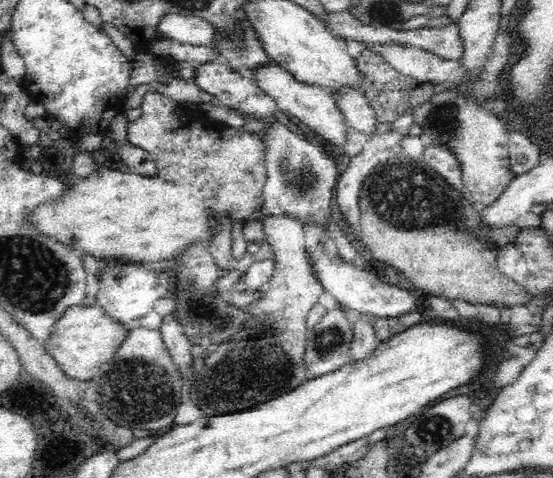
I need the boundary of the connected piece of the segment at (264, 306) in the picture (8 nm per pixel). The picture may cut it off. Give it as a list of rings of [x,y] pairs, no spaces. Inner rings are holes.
[[[281,215],[261,217],[261,220],[265,222],[265,241],[274,250],[275,269],[269,281],[271,287],[261,301],[246,308],[256,319],[248,322],[246,329],[231,342],[204,356],[205,366],[195,377],[191,401],[207,416],[251,409],[296,389],[310,379],[304,363],[305,338],[308,335],[306,313],[325,290],[313,277],[304,247],[304,225],[301,221]]]

